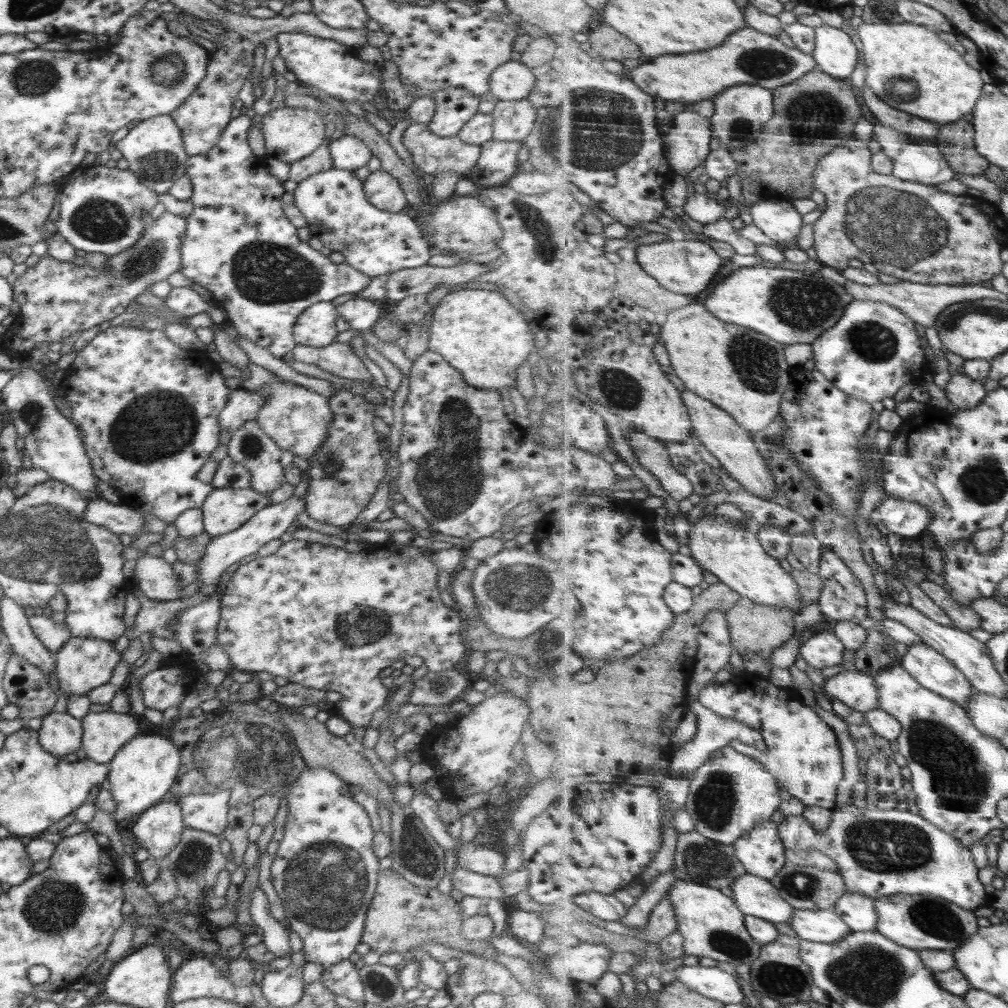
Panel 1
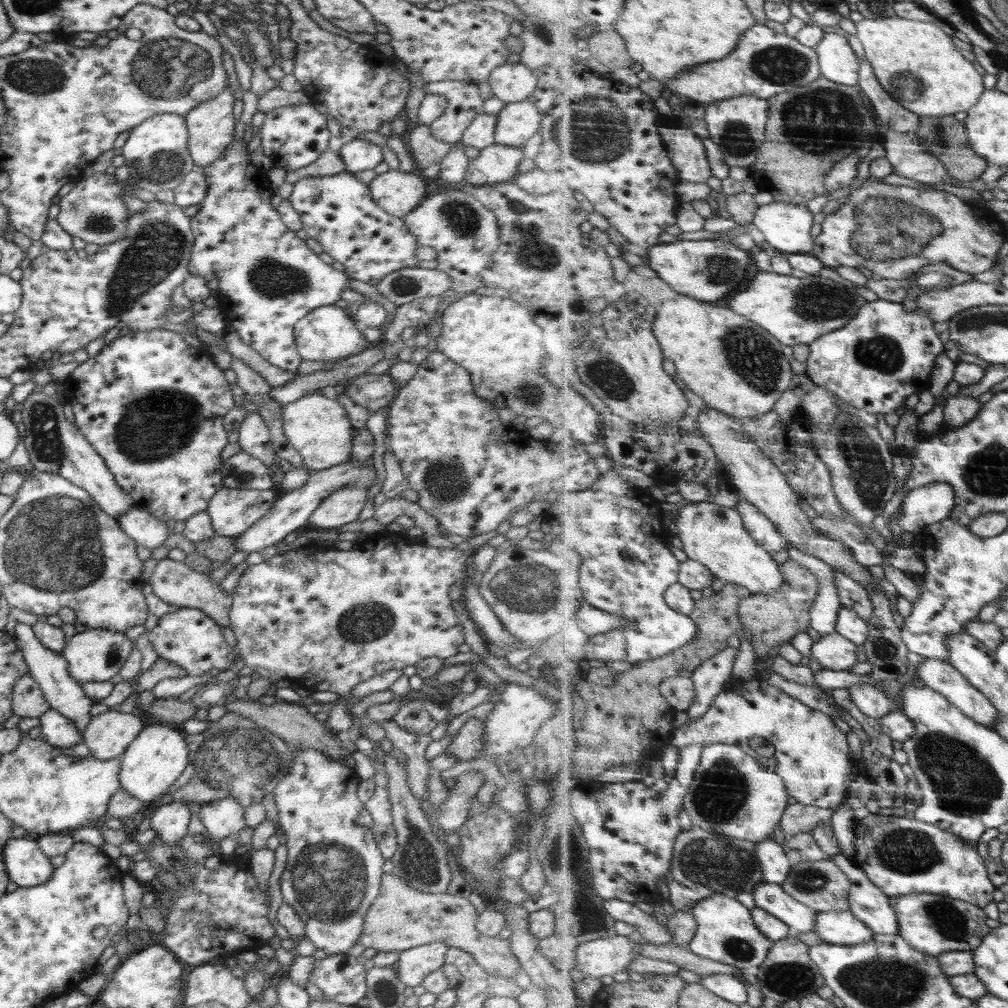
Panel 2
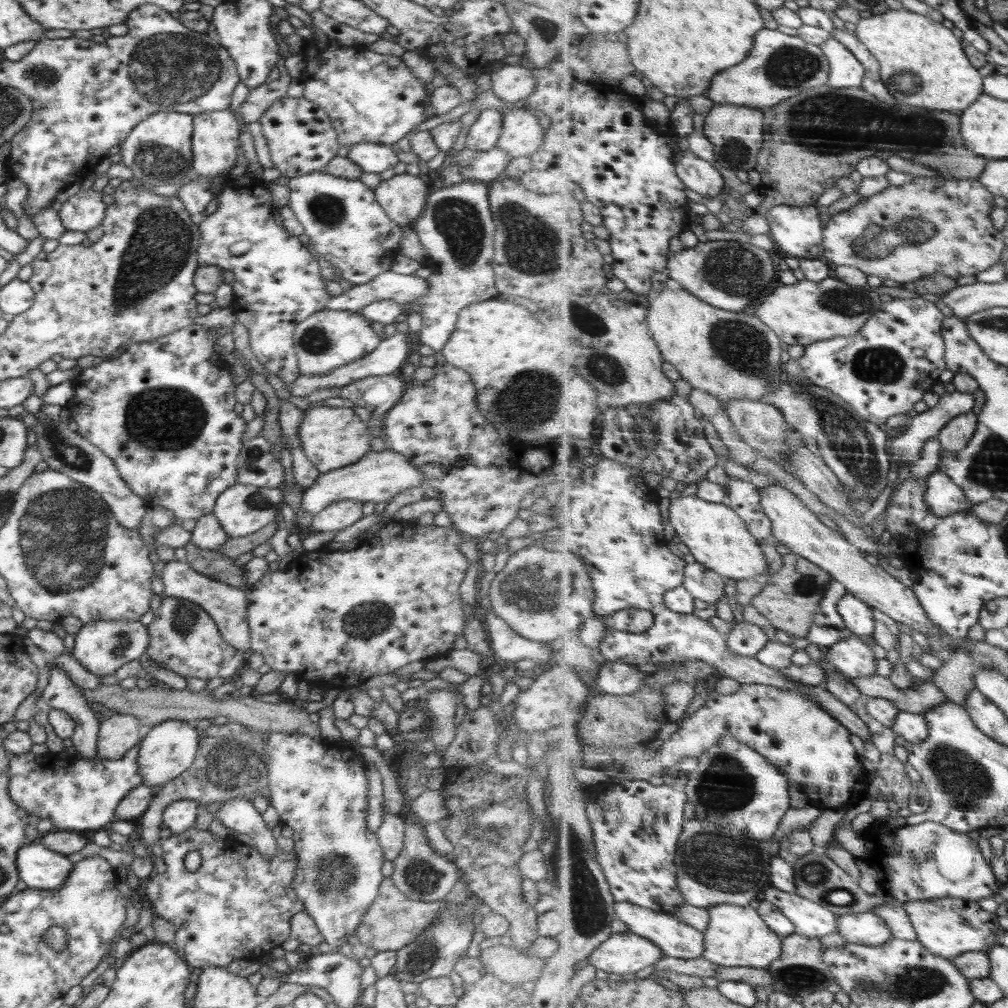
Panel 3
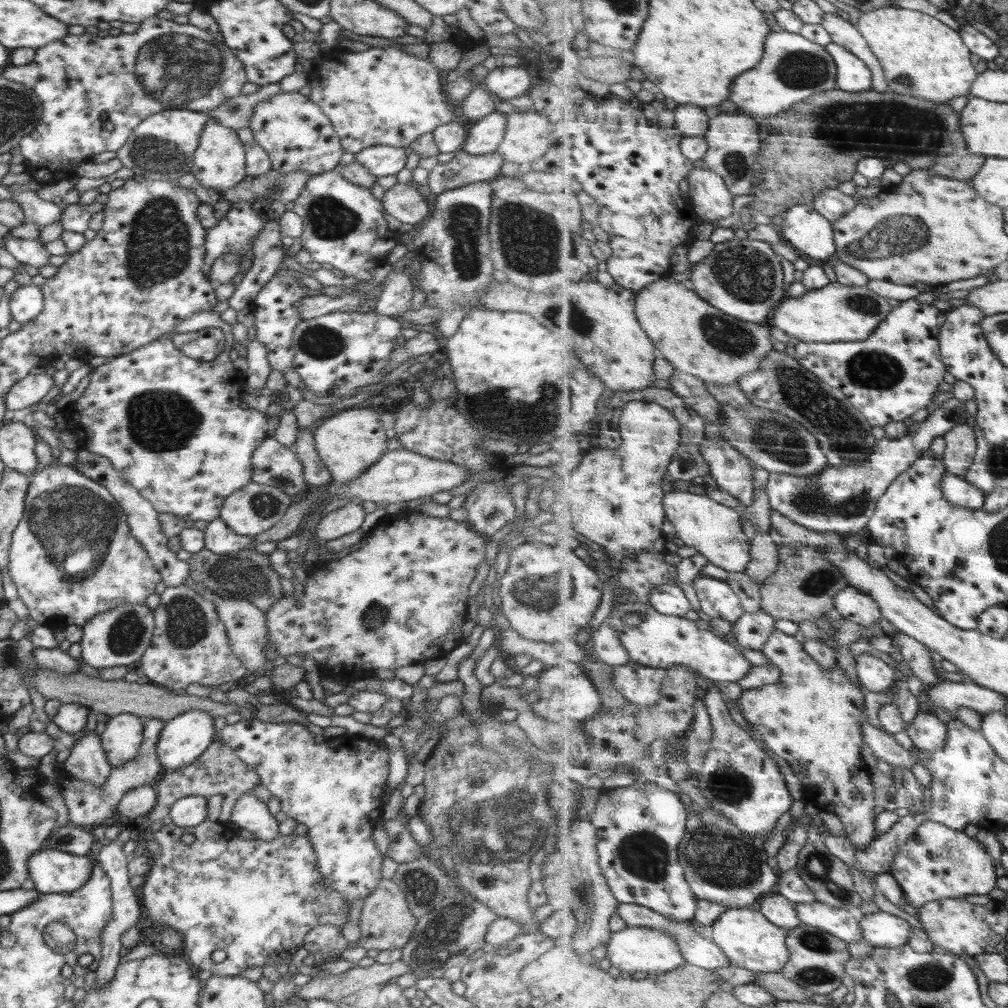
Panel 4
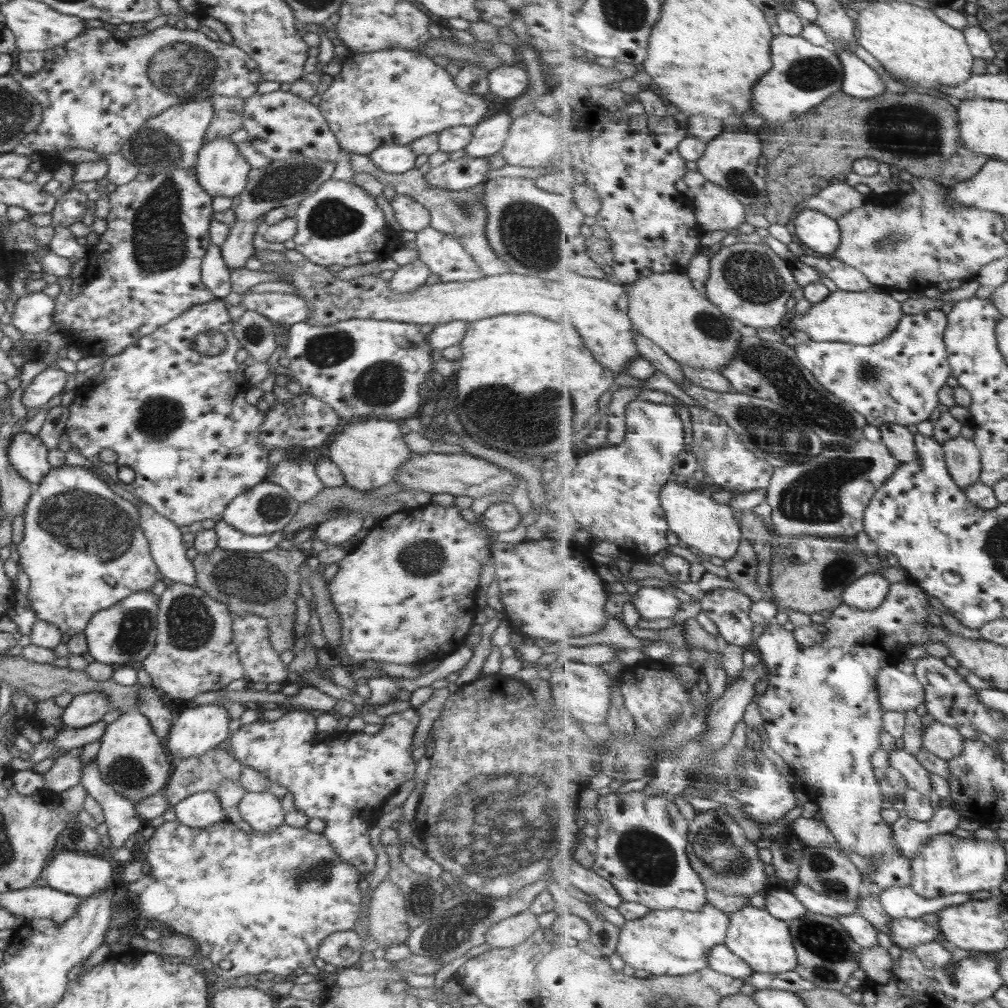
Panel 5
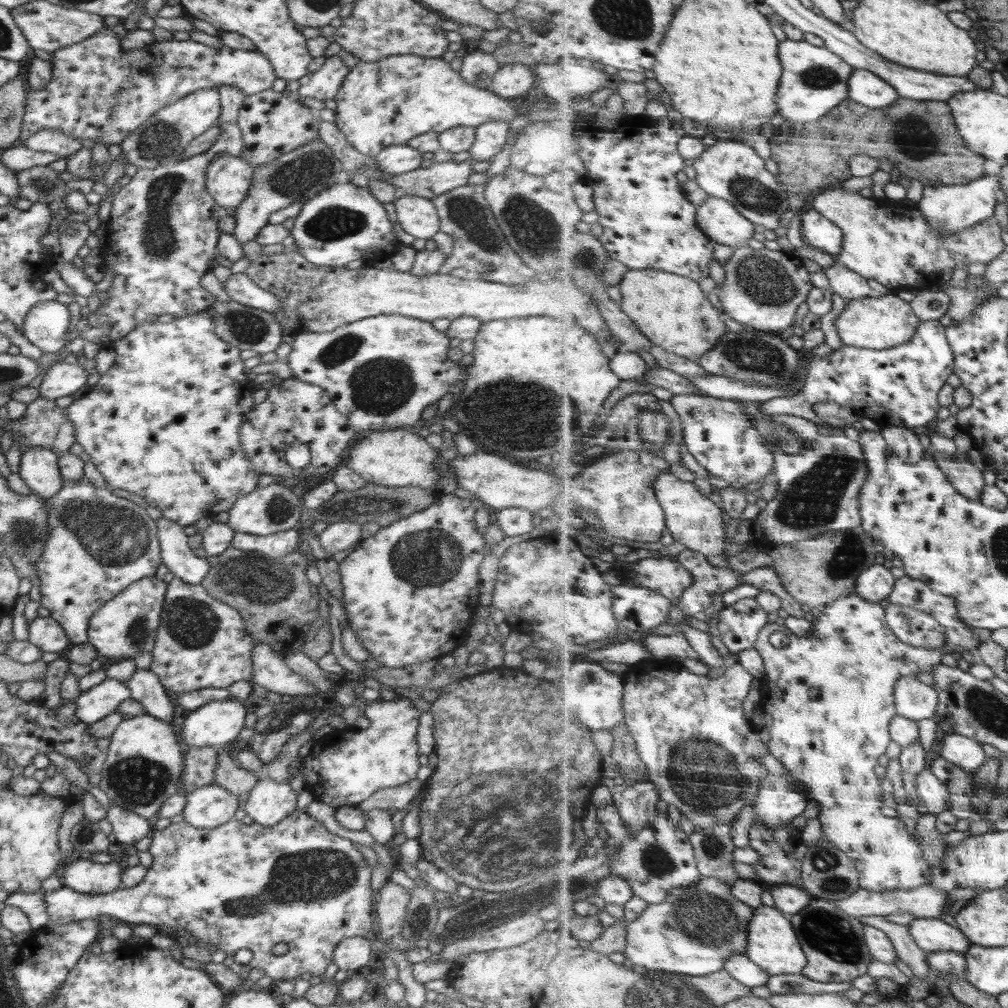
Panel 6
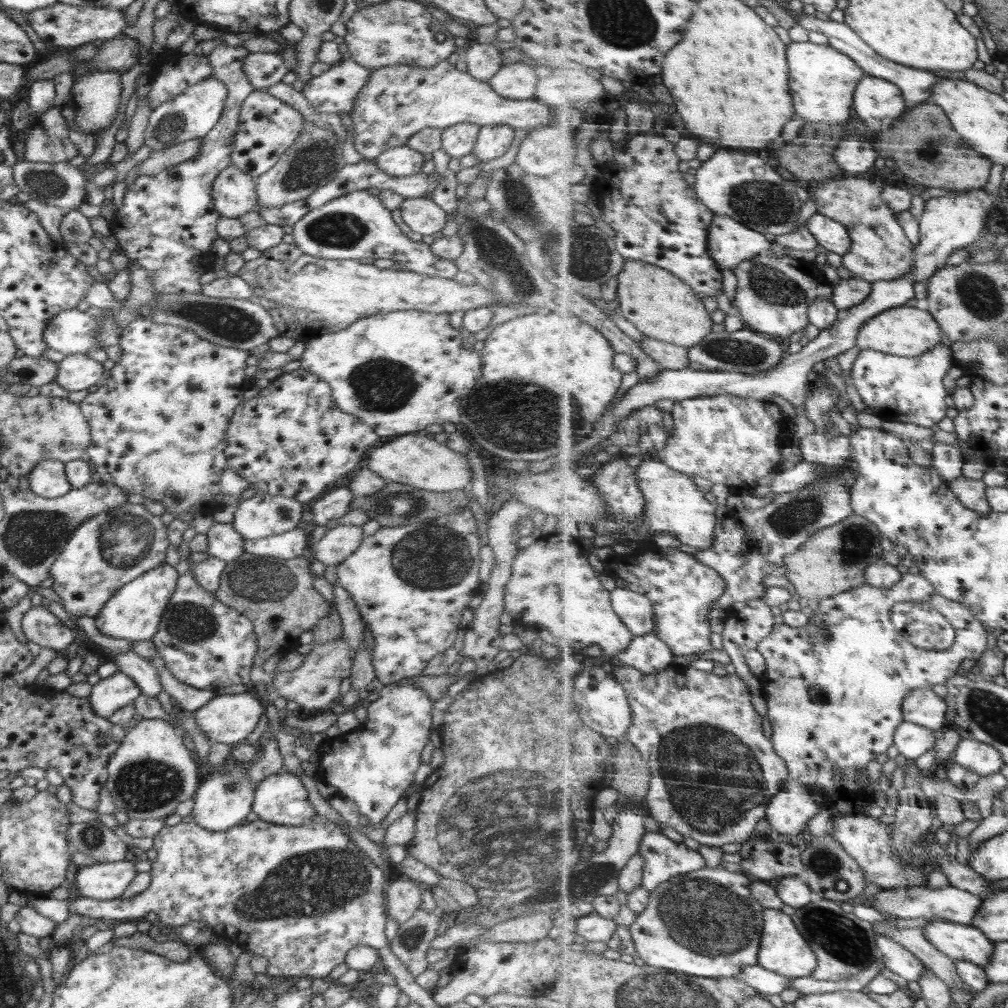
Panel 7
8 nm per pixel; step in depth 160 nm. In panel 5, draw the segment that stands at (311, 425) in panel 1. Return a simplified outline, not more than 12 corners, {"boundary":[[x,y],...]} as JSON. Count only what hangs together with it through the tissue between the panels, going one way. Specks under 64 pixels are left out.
{"boundary":[[350,421],[326,457],[358,490],[390,484],[414,453],[400,422]]}

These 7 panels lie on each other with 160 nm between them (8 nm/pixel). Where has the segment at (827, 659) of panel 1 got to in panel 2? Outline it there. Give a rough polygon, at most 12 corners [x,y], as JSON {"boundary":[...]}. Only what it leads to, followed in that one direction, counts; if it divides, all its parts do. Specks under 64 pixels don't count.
{"boundary":[[836,631],[813,644],[825,668],[858,664],[858,645]]}

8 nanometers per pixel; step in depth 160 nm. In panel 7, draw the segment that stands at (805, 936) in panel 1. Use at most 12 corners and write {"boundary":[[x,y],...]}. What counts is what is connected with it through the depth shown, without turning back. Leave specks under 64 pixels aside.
{"boundary":[[937,920],[924,932],[956,962],[984,967],[996,942],[973,924]]}

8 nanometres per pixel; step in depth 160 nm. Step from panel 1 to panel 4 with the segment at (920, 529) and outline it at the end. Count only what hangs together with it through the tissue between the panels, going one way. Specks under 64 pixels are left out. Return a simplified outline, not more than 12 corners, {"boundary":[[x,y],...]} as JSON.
{"boundary":[[948,472],[945,497],[952,504],[982,509],[988,494]]}

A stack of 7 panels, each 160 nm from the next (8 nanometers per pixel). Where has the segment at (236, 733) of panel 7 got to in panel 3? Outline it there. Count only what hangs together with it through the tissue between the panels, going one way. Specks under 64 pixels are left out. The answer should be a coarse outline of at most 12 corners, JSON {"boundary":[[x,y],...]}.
{"boundary":[[165,720],[144,729],[137,758],[156,790],[194,762],[202,732]]}

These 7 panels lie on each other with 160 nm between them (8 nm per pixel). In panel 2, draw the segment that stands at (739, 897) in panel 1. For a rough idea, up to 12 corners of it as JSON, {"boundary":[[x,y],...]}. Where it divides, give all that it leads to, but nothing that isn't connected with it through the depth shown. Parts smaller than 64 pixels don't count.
{"boundary":[[766,881],[752,894],[791,926],[793,936],[815,931],[820,912]]}

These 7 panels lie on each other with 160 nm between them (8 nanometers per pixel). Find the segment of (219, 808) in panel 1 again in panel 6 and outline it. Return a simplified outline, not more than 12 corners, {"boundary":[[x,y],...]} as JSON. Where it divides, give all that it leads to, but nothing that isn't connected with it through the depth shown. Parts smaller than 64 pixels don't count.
{"boundary":[[260,778],[244,812],[272,827],[296,812],[288,783]]}

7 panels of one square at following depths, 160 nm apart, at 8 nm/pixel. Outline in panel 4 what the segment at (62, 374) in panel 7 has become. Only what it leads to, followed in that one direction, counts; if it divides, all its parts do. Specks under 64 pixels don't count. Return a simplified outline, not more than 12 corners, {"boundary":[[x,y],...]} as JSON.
{"boundary":[[29,374],[6,396],[8,410],[40,404],[54,386],[53,377]]}

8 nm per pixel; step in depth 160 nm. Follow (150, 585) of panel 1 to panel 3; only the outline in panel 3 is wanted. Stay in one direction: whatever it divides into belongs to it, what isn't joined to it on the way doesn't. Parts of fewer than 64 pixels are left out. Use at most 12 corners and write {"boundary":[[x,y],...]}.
{"boundary":[[161,564],[163,595],[206,611],[222,638],[249,654],[246,592]]}

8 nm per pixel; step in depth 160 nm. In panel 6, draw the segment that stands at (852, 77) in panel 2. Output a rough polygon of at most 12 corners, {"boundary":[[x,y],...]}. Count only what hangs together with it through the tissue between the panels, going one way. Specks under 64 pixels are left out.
{"boundary":[[857,68],[850,98],[873,109],[891,107],[899,90],[870,69]]}

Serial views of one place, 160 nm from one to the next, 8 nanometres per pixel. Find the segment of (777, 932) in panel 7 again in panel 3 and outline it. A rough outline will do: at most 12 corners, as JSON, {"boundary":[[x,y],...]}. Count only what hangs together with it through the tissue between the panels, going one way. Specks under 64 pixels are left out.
{"boundary":[[709,909],[704,959],[769,968],[784,937],[758,909]]}

